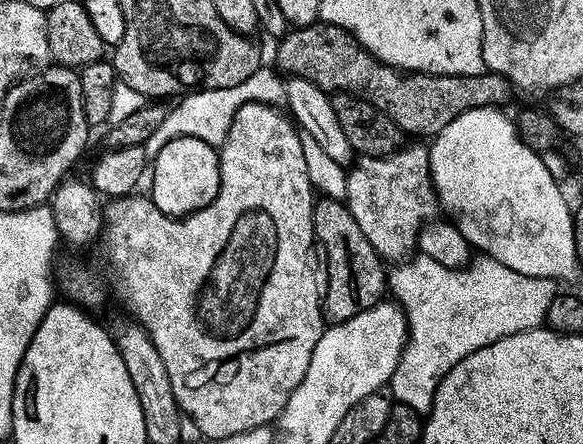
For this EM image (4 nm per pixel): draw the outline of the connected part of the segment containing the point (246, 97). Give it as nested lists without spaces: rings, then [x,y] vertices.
[[[261,66],[257,72],[253,72],[249,76],[248,80],[243,80],[241,84],[234,85],[233,88],[207,89],[186,93],[179,100],[181,101],[179,104],[174,103],[170,107],[167,118],[142,145],[147,158],[154,160],[169,140],[179,138],[201,139],[210,146],[222,147],[227,138],[229,124],[232,123],[238,108],[253,102],[274,106],[284,105],[286,98],[284,79],[272,67],[269,68]]]

